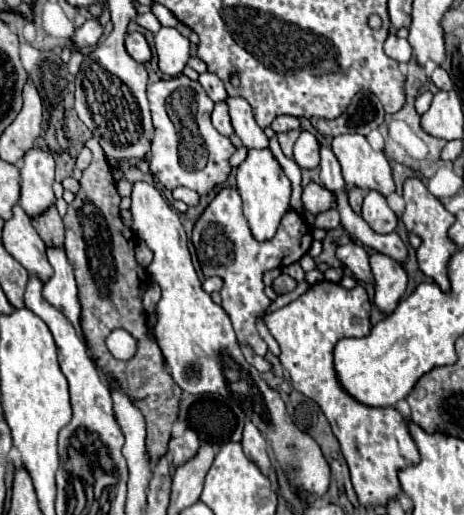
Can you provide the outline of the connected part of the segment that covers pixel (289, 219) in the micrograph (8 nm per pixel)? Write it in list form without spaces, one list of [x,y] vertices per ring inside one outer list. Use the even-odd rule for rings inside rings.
[[[227,187],[219,189],[211,205],[195,223],[193,245],[197,251],[197,259],[201,263],[201,271],[205,277],[217,275],[223,279],[221,307],[229,313],[239,343],[249,345],[261,357],[265,357],[267,353],[267,343],[257,333],[255,321],[257,321],[257,315],[271,305],[271,299],[263,293],[263,273],[269,269],[285,267],[299,261],[303,255],[307,255],[311,241],[313,241],[313,235],[309,225],[295,211],[285,213],[277,229],[277,235],[271,241],[265,241],[265,243],[255,241],[247,225],[247,219],[241,211],[241,197],[237,189],[227,189]]]

